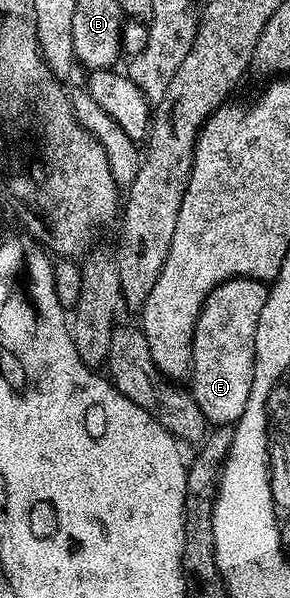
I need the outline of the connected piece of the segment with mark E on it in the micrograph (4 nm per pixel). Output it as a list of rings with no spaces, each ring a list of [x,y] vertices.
[[[235,276],[224,284],[218,284],[205,298],[201,314],[197,318],[193,338],[193,358],[189,373],[189,391],[194,396],[201,414],[211,426],[231,426],[245,414],[249,402],[249,390],[253,390],[255,373],[255,335],[261,310],[265,310],[268,285],[248,276]]]

